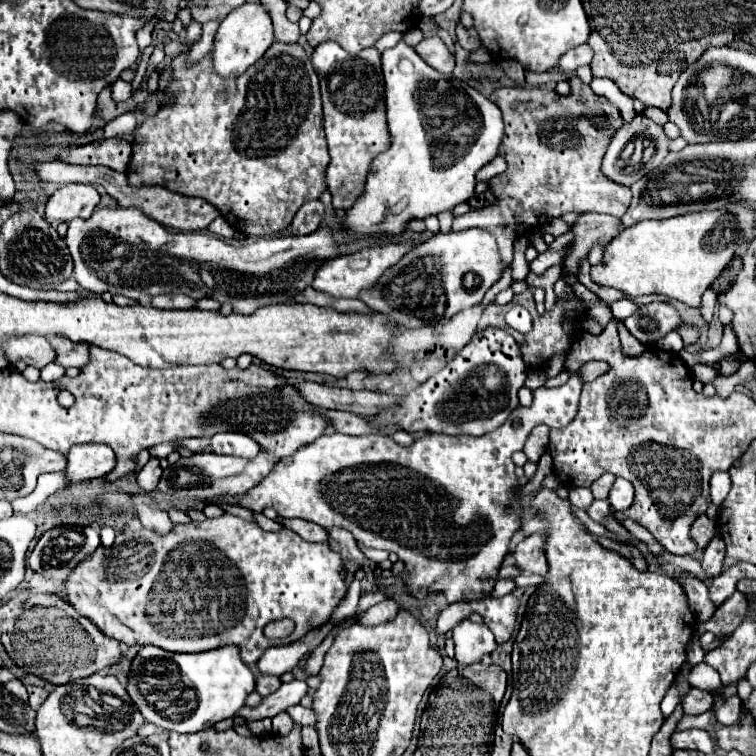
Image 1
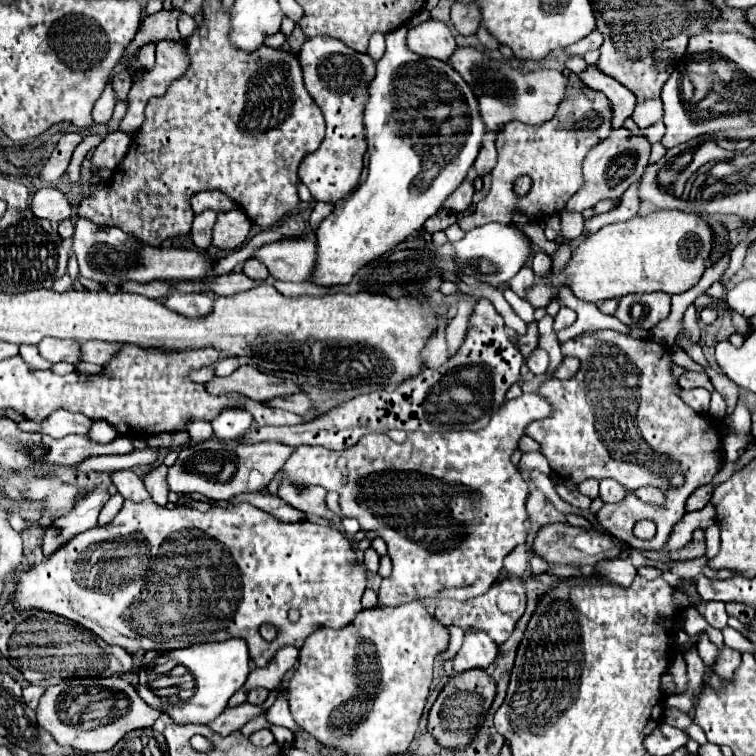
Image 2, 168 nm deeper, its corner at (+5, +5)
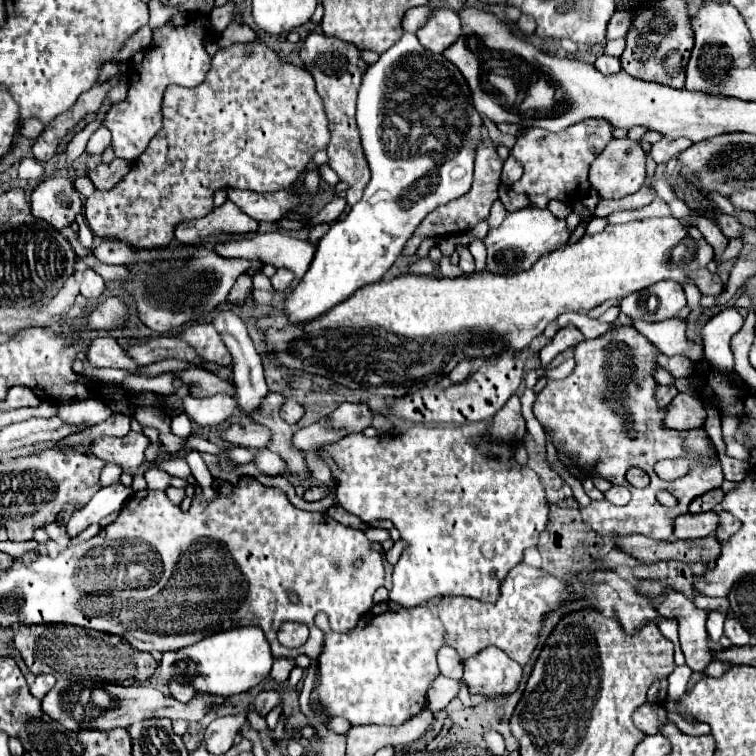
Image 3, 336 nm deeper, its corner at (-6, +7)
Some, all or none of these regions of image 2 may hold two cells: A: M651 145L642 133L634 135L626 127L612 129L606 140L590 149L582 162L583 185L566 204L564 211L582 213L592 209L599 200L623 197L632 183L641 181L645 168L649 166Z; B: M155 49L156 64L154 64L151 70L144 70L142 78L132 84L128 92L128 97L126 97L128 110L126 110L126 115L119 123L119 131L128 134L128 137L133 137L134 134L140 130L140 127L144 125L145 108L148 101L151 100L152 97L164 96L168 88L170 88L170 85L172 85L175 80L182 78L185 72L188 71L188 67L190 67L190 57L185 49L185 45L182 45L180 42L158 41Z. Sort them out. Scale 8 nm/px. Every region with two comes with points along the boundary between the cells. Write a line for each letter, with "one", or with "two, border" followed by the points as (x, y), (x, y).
A: one
B: one

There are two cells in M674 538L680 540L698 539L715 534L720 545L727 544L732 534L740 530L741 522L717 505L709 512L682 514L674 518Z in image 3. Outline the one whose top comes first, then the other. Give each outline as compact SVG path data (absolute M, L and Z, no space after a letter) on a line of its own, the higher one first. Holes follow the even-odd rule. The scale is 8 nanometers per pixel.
M721 505L714 507L714 512L717 512L720 517L717 531L714 534L717 540L719 540L720 545L725 545L731 539L732 534L739 531L742 525L738 518L734 518L732 514L723 511Z
M714 509L700 514L682 514L674 518L674 538L680 540L707 537L717 531L720 517Z

